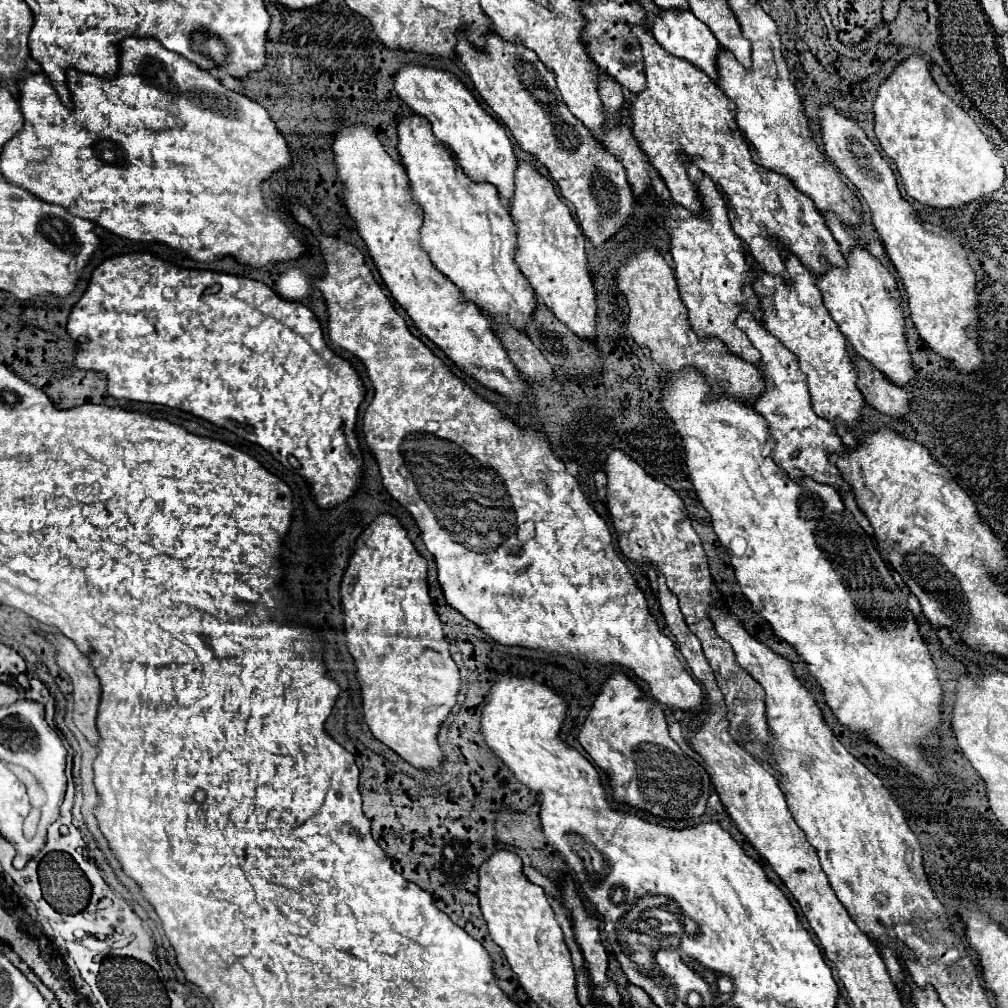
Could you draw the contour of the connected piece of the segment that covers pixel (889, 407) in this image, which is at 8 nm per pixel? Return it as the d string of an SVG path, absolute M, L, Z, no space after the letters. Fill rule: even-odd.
M852 352L852 364L858 370L856 386L860 388L864 400L892 418L902 418L910 400L908 392L894 382L888 382L888 378L884 378L884 374L880 374L872 362L858 358L856 352Z

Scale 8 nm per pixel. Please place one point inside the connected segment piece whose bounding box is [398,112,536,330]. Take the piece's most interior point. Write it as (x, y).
(467, 232)

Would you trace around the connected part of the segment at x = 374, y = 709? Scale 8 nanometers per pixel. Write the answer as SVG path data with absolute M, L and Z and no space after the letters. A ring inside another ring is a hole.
M380 514L368 524L354 542L348 568L340 582L344 608L344 632L348 650L356 662L356 674L362 686L364 720L374 738L398 752L416 768L438 772L444 754L438 746L438 728L456 704L460 688L458 666L450 656L442 622L432 606L426 584L426 558L420 556L406 536L406 528L392 514Z

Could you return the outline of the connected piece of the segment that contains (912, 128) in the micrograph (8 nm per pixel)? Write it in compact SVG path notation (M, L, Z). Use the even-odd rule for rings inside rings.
M912 54L894 68L878 86L872 108L876 138L896 162L910 198L934 208L958 208L1002 186L1002 160L972 116L938 88L922 56Z

